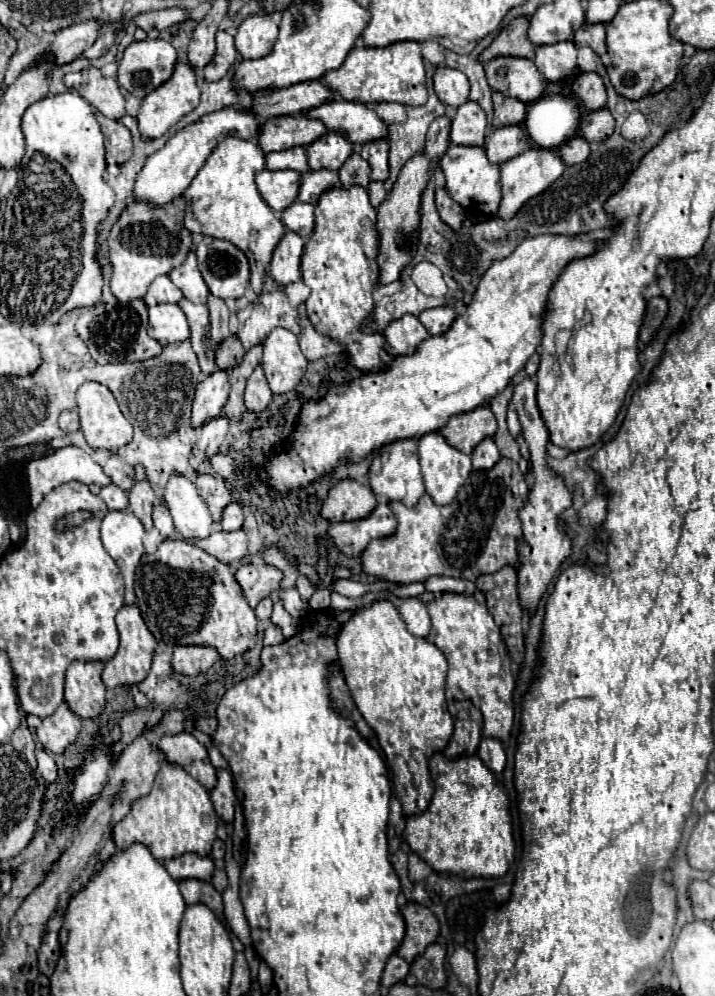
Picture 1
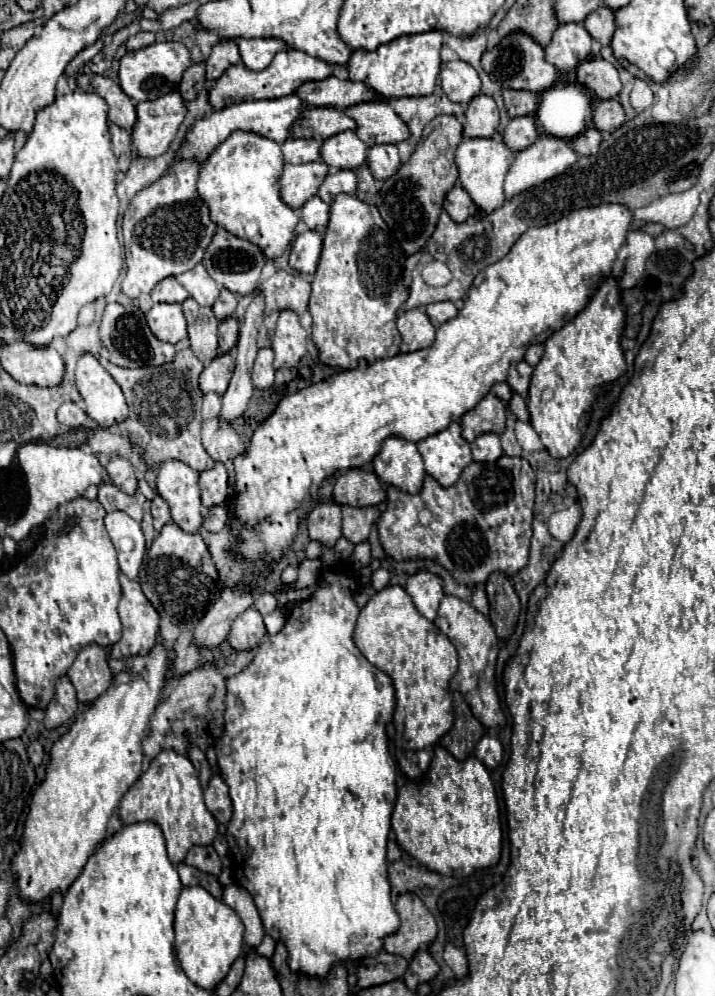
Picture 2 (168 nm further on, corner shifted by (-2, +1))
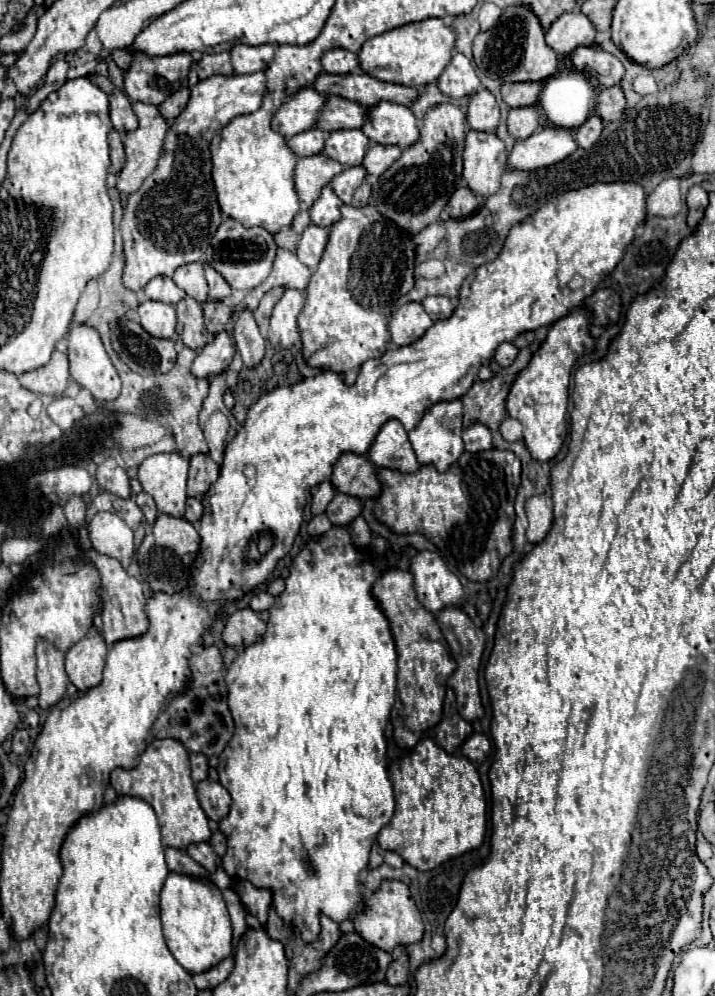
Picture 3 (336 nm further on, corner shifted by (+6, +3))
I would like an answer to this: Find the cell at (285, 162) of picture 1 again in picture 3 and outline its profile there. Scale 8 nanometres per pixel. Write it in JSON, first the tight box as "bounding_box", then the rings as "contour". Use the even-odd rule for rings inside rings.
{"bounding_box":[287,129,325,157],"contour":[[[319,129],[303,131],[303,133],[299,133],[299,135],[295,135],[287,141],[287,145],[291,147],[291,151],[295,151],[297,157],[307,157],[307,155],[321,153],[323,143],[325,143],[323,131],[319,131]]]}

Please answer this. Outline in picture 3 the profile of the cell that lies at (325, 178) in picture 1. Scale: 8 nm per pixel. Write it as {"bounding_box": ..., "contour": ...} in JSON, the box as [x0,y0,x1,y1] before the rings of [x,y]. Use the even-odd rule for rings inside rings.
{"bounding_box":[329,165,367,205],"contour":[[[361,165],[359,167],[345,167],[339,175],[335,175],[335,179],[329,183],[329,187],[335,191],[335,195],[339,195],[339,199],[343,199],[345,205],[349,205],[351,195],[365,179],[365,173],[367,171]]]}

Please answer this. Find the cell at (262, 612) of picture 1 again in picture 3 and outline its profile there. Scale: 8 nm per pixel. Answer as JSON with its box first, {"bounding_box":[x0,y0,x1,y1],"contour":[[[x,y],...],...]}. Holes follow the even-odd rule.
{"bounding_box":[249,591,275,613],"contour":[[[261,591],[261,593],[255,593],[255,595],[251,597],[251,603],[249,603],[249,605],[251,605],[253,611],[259,613],[259,611],[263,611],[263,609],[269,609],[269,607],[273,605],[273,601],[275,601],[275,599],[273,599],[267,591]]]}

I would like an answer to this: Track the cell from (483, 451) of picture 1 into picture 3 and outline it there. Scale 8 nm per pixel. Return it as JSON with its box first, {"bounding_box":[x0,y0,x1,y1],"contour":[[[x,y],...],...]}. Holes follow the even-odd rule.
{"bounding_box":[461,423,491,453],"contour":[[[475,423],[475,425],[467,427],[467,429],[463,429],[461,439],[465,443],[465,451],[479,453],[479,451],[491,449],[491,431],[481,423]]]}

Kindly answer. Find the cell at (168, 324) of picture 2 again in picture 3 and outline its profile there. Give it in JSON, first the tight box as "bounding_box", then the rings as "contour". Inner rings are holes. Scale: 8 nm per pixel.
{"bounding_box":[137,301,177,339],"contour":[[[145,301],[139,305],[137,315],[139,315],[141,327],[149,335],[159,339],[171,339],[175,335],[177,317],[175,317],[173,305],[161,303],[161,301]]]}

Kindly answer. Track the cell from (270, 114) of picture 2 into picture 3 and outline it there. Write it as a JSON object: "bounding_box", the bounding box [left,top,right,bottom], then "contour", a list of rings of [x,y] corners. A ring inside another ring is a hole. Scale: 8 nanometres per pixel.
{"bounding_box":[271,87,325,139],"contour":[[[303,87],[291,99],[287,99],[279,107],[279,111],[275,111],[271,127],[275,127],[275,131],[279,131],[279,135],[283,135],[285,139],[291,139],[301,131],[313,129],[323,101],[325,97],[319,95],[313,87]]]}

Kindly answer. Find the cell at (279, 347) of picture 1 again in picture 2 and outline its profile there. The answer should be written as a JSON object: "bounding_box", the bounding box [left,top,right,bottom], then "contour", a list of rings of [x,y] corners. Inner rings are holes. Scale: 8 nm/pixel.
{"bounding_box":[273,309,307,369],"contour":[[[283,309],[273,335],[275,369],[295,367],[307,353],[307,331],[299,323],[299,315],[291,309]]]}

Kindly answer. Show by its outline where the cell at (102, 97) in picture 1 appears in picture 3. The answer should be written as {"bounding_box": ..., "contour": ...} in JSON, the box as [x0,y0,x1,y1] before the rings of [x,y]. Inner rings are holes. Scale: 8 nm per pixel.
{"bounding_box":[109,87,137,133],"contour":[[[117,87],[109,93],[109,113],[111,113],[111,123],[119,133],[127,133],[137,127],[137,117],[131,109],[131,103],[127,95]]]}

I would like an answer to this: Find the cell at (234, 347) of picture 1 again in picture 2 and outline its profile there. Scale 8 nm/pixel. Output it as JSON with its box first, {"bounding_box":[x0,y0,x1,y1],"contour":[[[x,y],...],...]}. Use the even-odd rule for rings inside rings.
{"bounding_box":[219,317,239,353],"contour":[[[227,317],[219,321],[219,351],[227,353],[233,349],[239,337],[239,321],[237,317]]]}

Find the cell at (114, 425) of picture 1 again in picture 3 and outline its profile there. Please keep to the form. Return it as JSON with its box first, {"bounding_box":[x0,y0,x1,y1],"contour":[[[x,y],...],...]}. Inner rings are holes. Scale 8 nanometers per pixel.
{"bounding_box":[69,325,121,401],"contour":[[[75,325],[73,331],[69,333],[69,367],[71,367],[71,377],[83,387],[87,389],[93,399],[103,399],[103,401],[113,401],[119,397],[121,393],[121,381],[119,375],[115,371],[115,367],[111,365],[103,343],[99,339],[99,333],[87,325]]]}

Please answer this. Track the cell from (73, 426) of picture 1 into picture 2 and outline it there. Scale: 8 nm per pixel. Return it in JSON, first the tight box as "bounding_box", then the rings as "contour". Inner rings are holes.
{"bounding_box":[57,401,87,427],"contour":[[[67,401],[63,403],[59,409],[57,409],[57,421],[65,427],[81,427],[85,421],[87,421],[87,413],[73,401]]]}

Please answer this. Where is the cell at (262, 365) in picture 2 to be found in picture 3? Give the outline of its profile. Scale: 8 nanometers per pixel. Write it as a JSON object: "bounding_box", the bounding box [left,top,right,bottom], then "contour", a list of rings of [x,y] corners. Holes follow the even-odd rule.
{"bounding_box":[233,311,265,369],"contour":[[[239,311],[233,313],[233,337],[237,343],[237,349],[243,357],[243,363],[247,369],[257,367],[261,359],[265,357],[265,339],[259,333],[259,327],[253,319],[251,311]]]}

